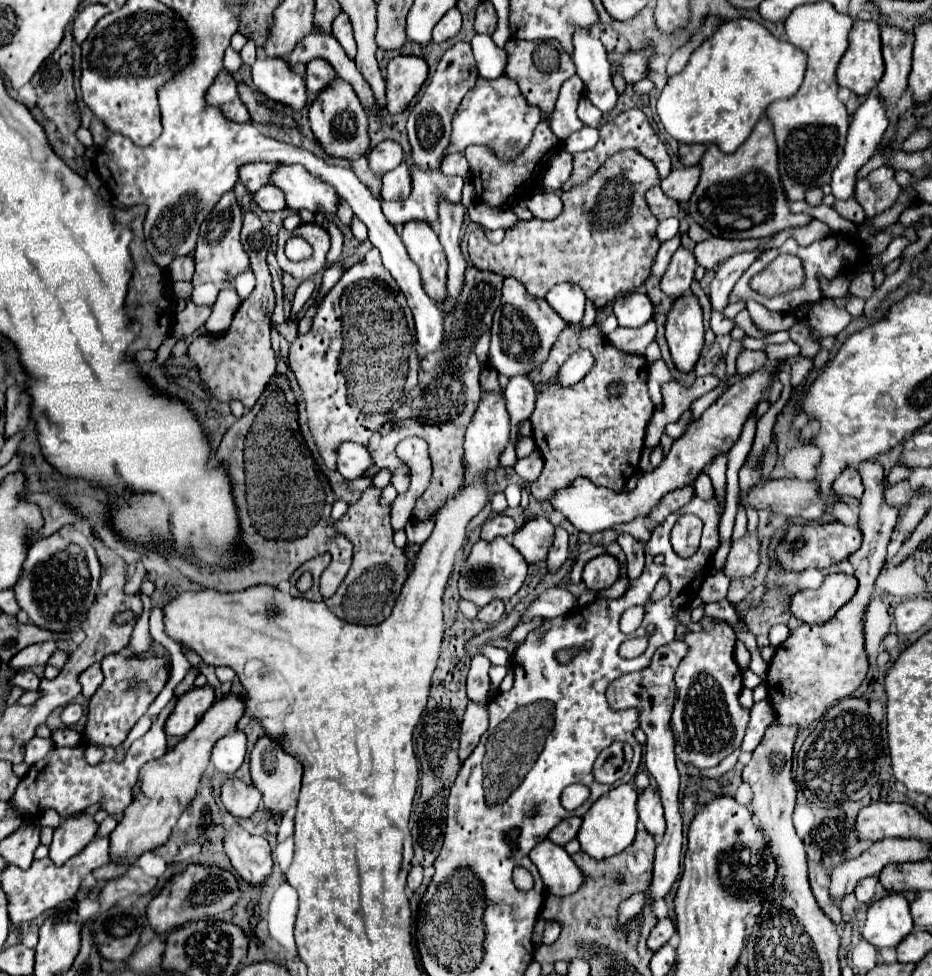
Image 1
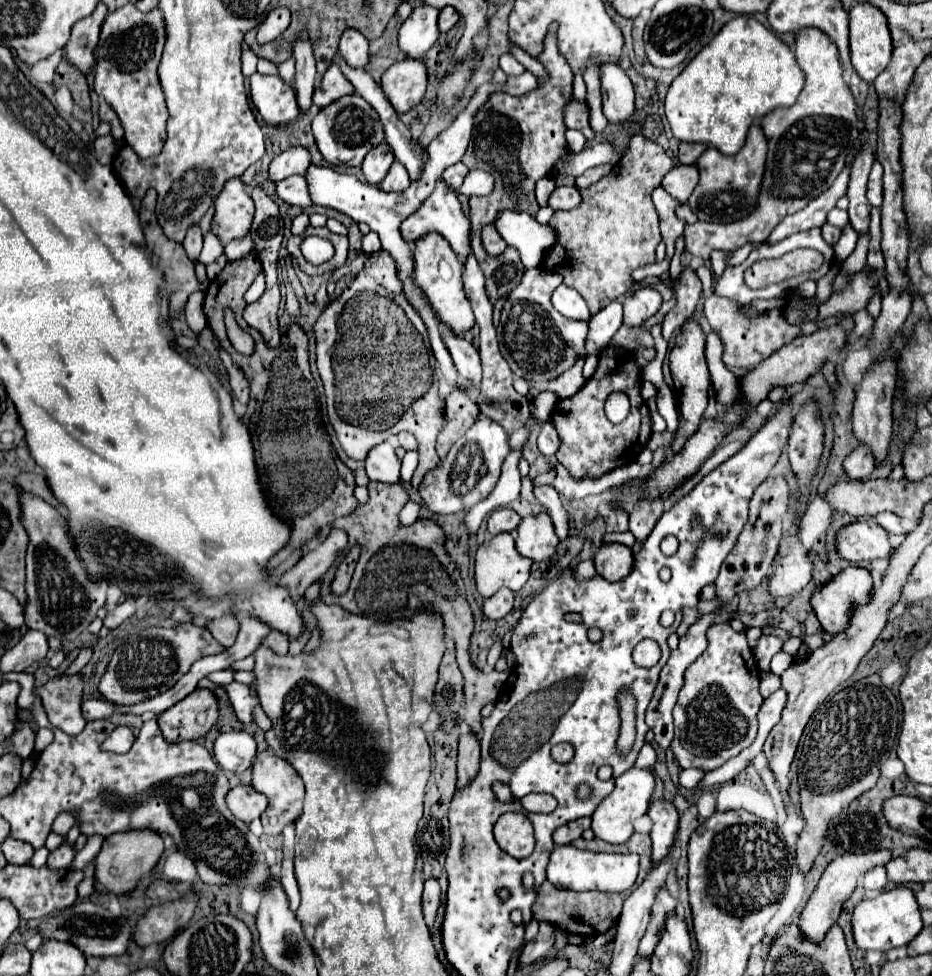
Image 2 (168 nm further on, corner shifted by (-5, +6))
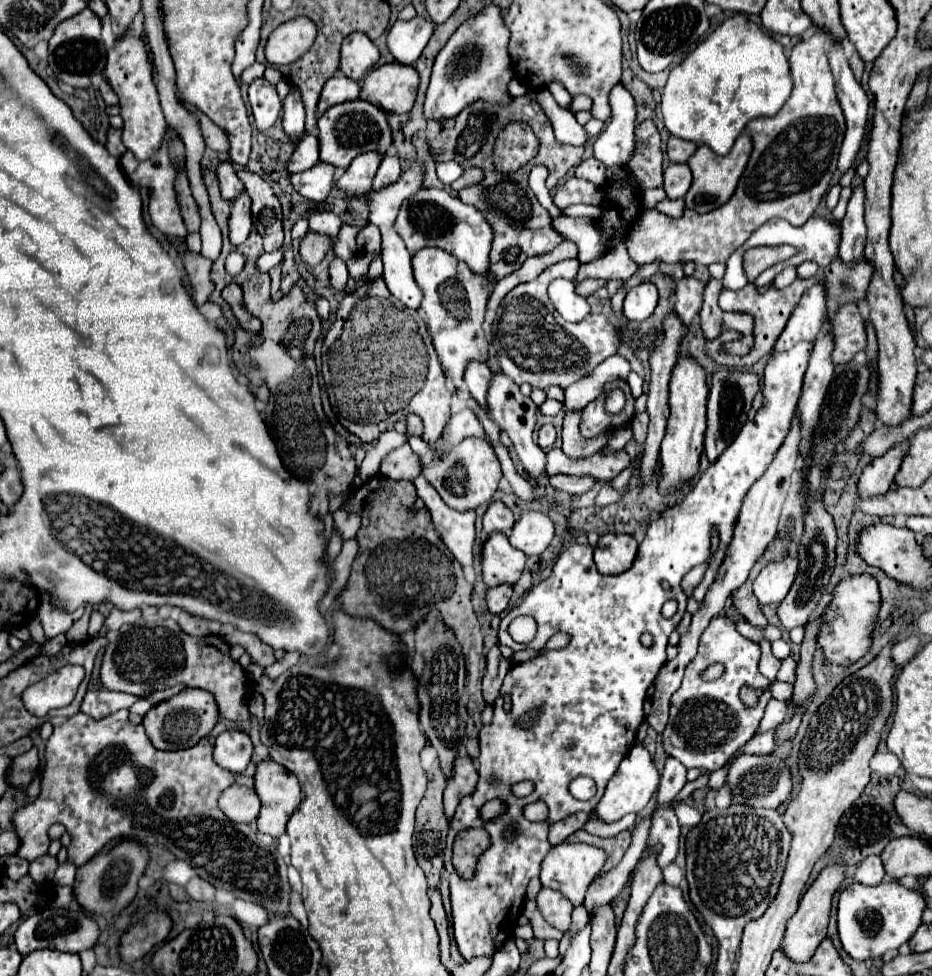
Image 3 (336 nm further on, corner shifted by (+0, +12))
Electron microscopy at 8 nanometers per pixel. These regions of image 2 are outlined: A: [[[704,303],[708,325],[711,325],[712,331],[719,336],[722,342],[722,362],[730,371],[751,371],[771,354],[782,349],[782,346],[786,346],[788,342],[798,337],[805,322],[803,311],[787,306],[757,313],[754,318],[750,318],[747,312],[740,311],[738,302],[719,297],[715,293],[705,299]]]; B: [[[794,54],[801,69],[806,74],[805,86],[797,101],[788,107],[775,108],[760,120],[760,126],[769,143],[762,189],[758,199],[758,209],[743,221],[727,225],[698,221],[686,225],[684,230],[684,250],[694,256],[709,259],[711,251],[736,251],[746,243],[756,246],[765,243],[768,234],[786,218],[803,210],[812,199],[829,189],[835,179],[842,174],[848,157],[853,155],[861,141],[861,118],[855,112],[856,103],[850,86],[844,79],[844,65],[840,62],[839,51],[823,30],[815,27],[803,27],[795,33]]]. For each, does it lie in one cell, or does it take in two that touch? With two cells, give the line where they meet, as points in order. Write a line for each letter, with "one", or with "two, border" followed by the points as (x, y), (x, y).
A: one
B: one

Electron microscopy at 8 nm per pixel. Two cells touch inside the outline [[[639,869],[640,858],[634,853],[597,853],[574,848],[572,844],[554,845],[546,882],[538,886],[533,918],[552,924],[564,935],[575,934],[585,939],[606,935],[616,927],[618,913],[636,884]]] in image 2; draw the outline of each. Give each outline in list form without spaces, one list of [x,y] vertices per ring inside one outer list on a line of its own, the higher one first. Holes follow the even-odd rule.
[[[572,844],[554,845],[546,868],[546,881],[551,882],[555,888],[565,891],[618,893],[632,890],[639,869],[640,858],[634,853],[597,853],[574,848]]]
[[[543,882],[538,886],[538,896],[532,907],[533,918],[547,922],[562,931],[564,935],[575,934],[588,939],[594,935],[606,935],[616,927],[618,913],[622,909],[624,900],[629,897],[630,891],[618,893],[601,891],[572,892],[557,889],[551,882]]]

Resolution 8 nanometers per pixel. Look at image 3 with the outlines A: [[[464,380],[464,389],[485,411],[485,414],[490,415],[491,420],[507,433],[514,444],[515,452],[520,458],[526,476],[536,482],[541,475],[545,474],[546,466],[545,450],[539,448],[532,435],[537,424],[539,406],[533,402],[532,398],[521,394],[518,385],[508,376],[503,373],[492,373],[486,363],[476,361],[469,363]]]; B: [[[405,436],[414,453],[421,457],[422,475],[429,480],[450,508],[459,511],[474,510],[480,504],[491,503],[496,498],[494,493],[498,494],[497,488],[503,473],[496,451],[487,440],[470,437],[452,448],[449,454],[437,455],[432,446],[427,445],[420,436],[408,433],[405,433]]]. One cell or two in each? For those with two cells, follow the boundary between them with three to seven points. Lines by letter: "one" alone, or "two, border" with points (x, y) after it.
A: two, border (493, 373), (486, 393), (488, 412), (490, 414)
B: one

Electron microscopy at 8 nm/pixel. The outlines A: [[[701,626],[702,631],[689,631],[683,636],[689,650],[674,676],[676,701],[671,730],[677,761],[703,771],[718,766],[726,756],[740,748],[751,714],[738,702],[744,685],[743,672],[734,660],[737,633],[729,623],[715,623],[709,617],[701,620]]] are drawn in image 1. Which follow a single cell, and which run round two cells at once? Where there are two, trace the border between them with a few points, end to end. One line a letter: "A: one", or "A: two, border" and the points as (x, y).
A: one

